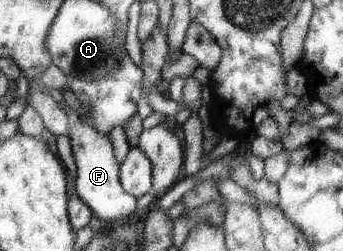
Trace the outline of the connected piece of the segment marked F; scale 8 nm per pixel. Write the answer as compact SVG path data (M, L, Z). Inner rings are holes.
M80 119L69 129L68 135L72 155L76 164L75 193L102 221L102 224L113 224L130 220L137 210L137 198L123 190L119 180L119 161L114 158L114 147L108 134L98 131L94 126Z

